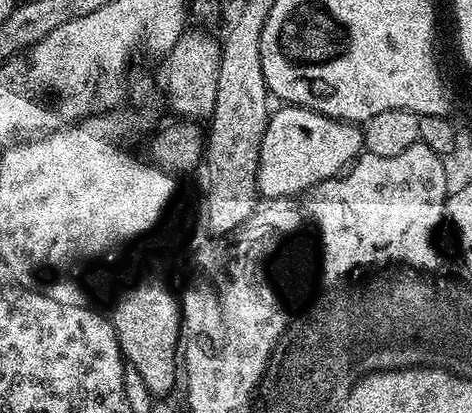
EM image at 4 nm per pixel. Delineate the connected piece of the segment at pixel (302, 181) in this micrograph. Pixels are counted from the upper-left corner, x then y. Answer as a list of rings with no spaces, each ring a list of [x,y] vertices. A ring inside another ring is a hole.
[[[282,105],[269,116],[267,129],[260,146],[260,169],[257,188],[263,198],[280,201],[296,193],[303,194],[323,180],[339,176],[363,150],[363,130],[353,123],[333,121],[327,115],[319,115],[309,107]]]

